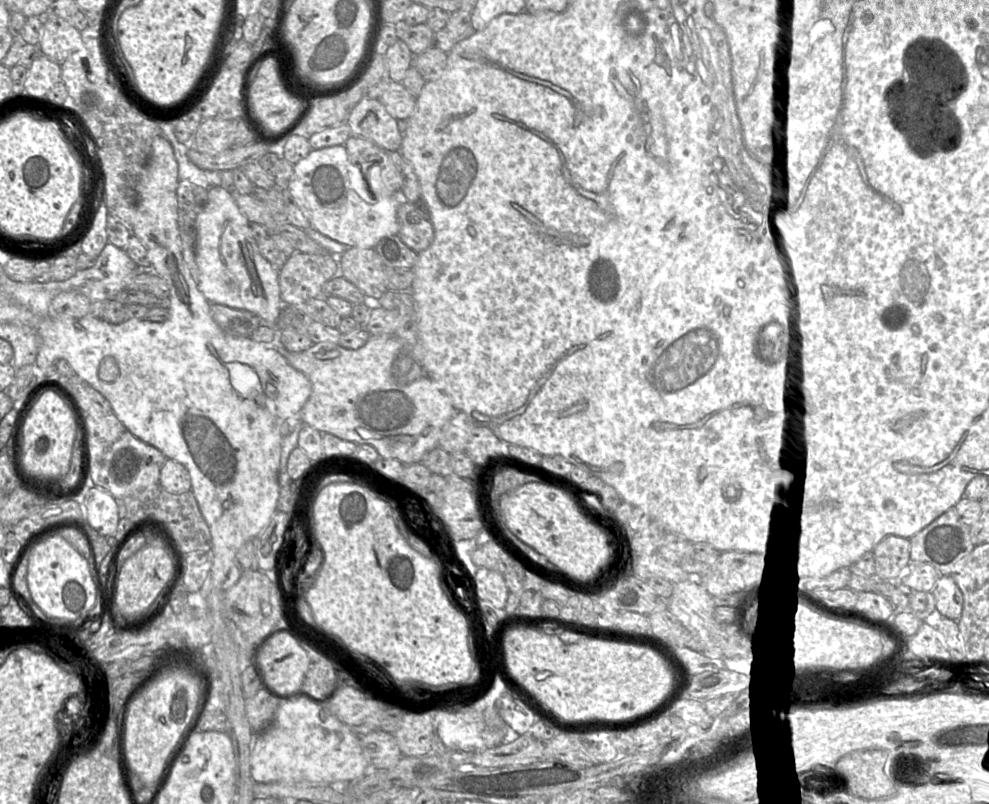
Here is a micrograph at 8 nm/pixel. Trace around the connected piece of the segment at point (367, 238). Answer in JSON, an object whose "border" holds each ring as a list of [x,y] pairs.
{"border":[[[344,145],[311,150],[305,158],[293,165],[287,188],[311,227],[347,247],[374,248],[384,237],[398,235],[397,210],[403,200],[400,191],[397,196],[373,197],[374,203],[367,202],[359,193],[355,193],[350,185],[350,161]]]}

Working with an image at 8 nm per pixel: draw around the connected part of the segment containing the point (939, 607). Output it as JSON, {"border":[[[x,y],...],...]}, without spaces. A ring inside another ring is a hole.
{"border":[[[941,575],[931,590],[935,597],[936,611],[941,615],[958,620],[962,612],[962,591],[951,575]]]}

